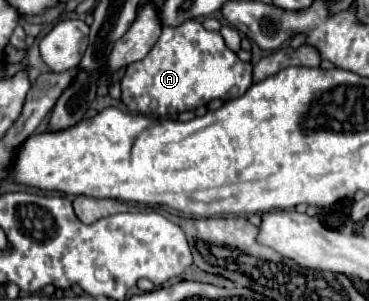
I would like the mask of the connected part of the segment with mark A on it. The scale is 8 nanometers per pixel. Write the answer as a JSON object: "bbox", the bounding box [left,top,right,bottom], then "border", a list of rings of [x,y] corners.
{"bbox":[122,20,252,118],"border":[[[198,20],[166,26],[144,60],[126,66],[122,78],[122,102],[132,112],[166,118],[168,112],[184,112],[206,106],[214,98],[240,98],[252,86],[252,64],[242,62],[222,40],[220,32],[208,32]]]}

